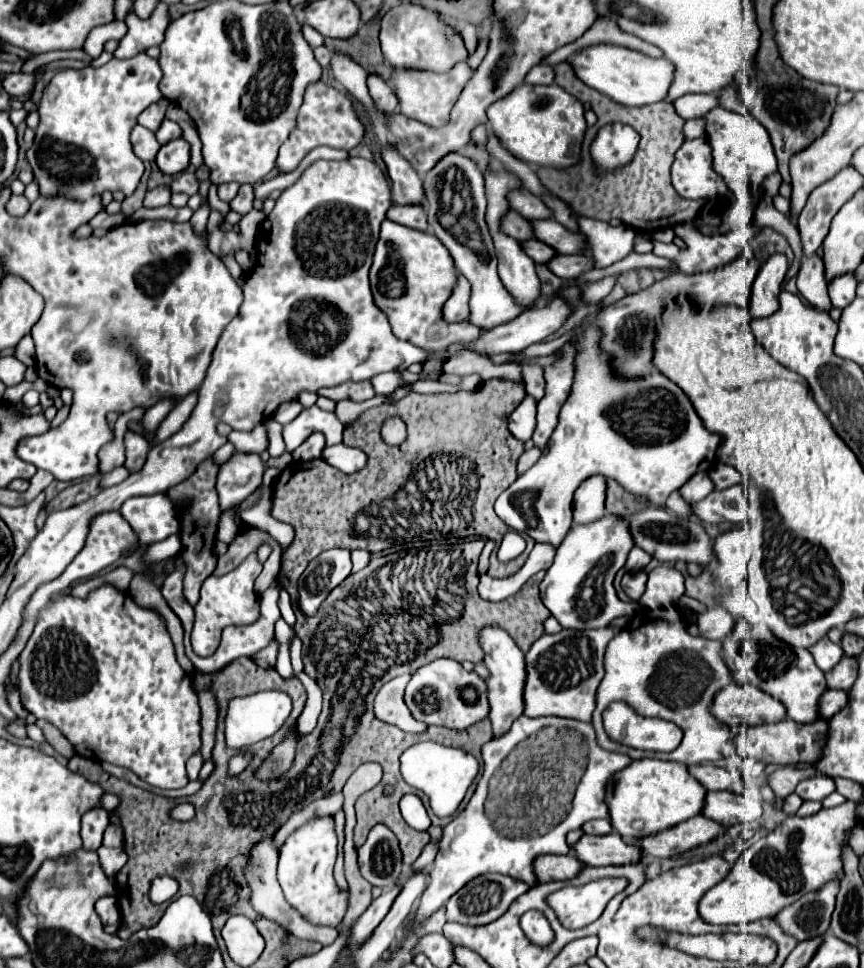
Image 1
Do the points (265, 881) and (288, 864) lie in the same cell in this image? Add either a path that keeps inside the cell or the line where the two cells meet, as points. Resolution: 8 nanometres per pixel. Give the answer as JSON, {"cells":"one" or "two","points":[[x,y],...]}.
{"cells":"two","points":[[280,854],[278,868],[276,869],[276,877],[278,883],[280,884],[281,890],[283,891],[285,900],[310,925],[331,927],[335,929]]}

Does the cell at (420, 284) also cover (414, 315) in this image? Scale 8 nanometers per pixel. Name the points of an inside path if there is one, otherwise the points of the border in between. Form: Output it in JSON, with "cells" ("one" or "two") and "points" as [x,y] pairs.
{"cells":"one","points":[[420,301]]}

